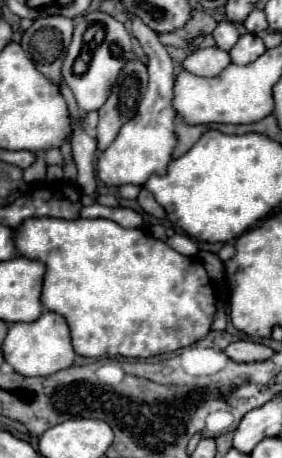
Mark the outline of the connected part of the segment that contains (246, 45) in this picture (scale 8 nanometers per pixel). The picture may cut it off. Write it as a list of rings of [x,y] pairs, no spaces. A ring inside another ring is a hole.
[[[242,35],[238,39],[238,43],[230,49],[230,57],[232,57],[232,63],[236,65],[246,65],[246,63],[252,63],[256,61],[260,55],[266,53],[266,47],[264,47],[264,41],[258,37],[258,35]]]

